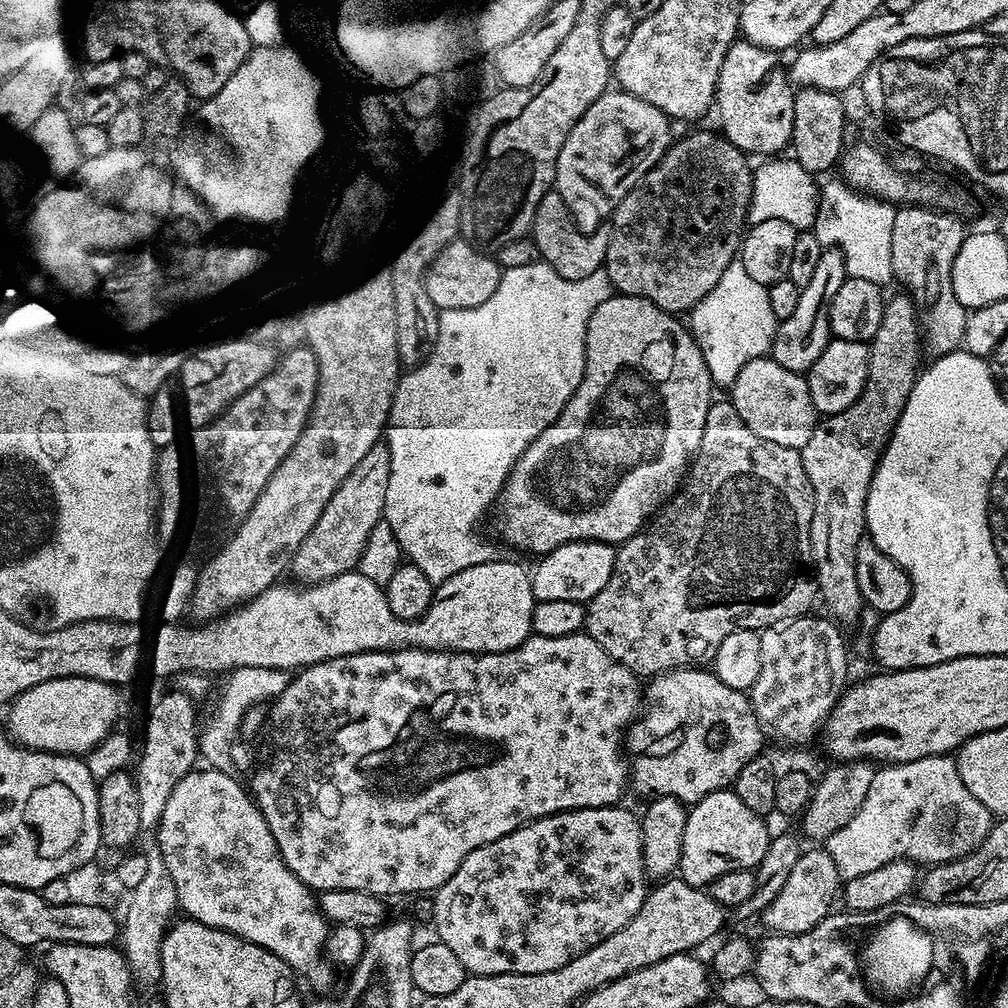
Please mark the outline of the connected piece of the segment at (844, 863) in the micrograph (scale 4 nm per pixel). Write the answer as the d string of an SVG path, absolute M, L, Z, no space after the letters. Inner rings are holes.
M951 755L927 756L905 764L877 767L874 782L866 790L866 802L862 802L858 814L839 833L830 834L827 839L829 845L844 839L845 860L836 861L841 881L870 874L870 870L878 870L878 866L895 860L935 866L966 855L969 844L960 842L956 834L946 834L945 826L938 824L957 806L961 792L958 766Z

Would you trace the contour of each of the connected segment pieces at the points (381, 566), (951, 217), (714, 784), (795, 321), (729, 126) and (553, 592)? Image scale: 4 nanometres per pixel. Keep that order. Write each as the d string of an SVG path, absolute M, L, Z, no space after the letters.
M537 262L530 266L514 266L503 273L500 286L494 298L490 302L484 302L482 306L467 308L466 310L443 310L439 313L440 330L438 339L435 341L436 353L425 362L421 368L416 368L412 373L405 375L400 381L398 399L392 409L390 427L386 432L386 444L388 440L388 454L392 458L389 461L389 472L391 473L388 483L388 497L384 507L384 520L372 533L368 542L367 550L364 551L361 560L360 571L364 576L370 578L380 587L387 587L393 580L394 574L402 563L402 550L409 561L417 564L426 574L426 578L432 580L433 585L440 586L447 582L454 574L466 570L470 566L485 564L493 559L492 544L480 533L480 523L488 511L493 511L494 505L499 501L501 492L513 472L520 456L543 432L557 419L559 419L565 407L567 407L573 395L578 390L584 378L584 368L587 367L587 334L588 323L592 315L602 301L607 300L610 295L610 284L603 275L597 274L585 280L567 280L552 269L546 263Z
M900 206L894 214L894 231L890 233L892 275L916 303L922 348L932 358L957 351L964 343L969 309L960 305L961 297L950 282L954 254L958 254L966 235L966 227L960 220L963 219L959 215L931 206Z
M700 666L691 668L677 668L670 672L665 672L653 679L652 684L646 688L646 709L643 714L633 723L632 727L626 732L626 756L630 761L630 784L634 789L644 795L644 798L658 796L673 796L678 798L686 806L697 804L702 798L706 798L715 792L723 792L735 781L738 770L742 770L742 766L746 766L746 762L750 762L754 757L761 755L766 739L766 732L761 727L759 719L752 708L751 699L745 693L734 690L730 686L726 686L726 682L722 682L711 670L705 670Z
M824 248L821 261L815 267L814 278L809 285L800 290L798 306L795 307L794 314L791 314L790 318L779 321L778 335L772 339L770 353L772 360L778 362L778 366L786 366L786 370L804 374L814 366L814 362L818 362L818 354L826 350L832 336L828 311L831 303L834 302L834 296L838 294L838 288L848 277L844 255L839 248Z
M745 38L737 39L729 48L716 83L714 108L720 111L722 134L738 150L753 157L775 157L792 143L796 92L789 69L780 58L779 51L754 45Z
M579 540L578 542L570 542L566 546L558 546L535 561L536 569L533 567L530 572L532 592L539 602L578 602L584 604L593 600L598 594L598 590L602 590L606 586L606 582L610 582L610 574L614 574L616 553L617 549L613 545L603 544L597 540Z

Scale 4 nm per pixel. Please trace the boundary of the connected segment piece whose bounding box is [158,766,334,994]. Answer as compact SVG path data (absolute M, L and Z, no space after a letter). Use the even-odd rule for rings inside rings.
M208 766L204 770L188 772L186 778L178 782L158 829L158 850L163 853L176 883L180 908L188 908L187 915L191 919L270 950L285 960L297 977L303 980L304 976L310 987L320 991L317 993L327 993L331 989L328 987L332 984L334 971L326 959L330 925L320 912L313 889L305 886L286 866L274 834L270 834L270 826L249 789L239 779L227 777L214 768Z

